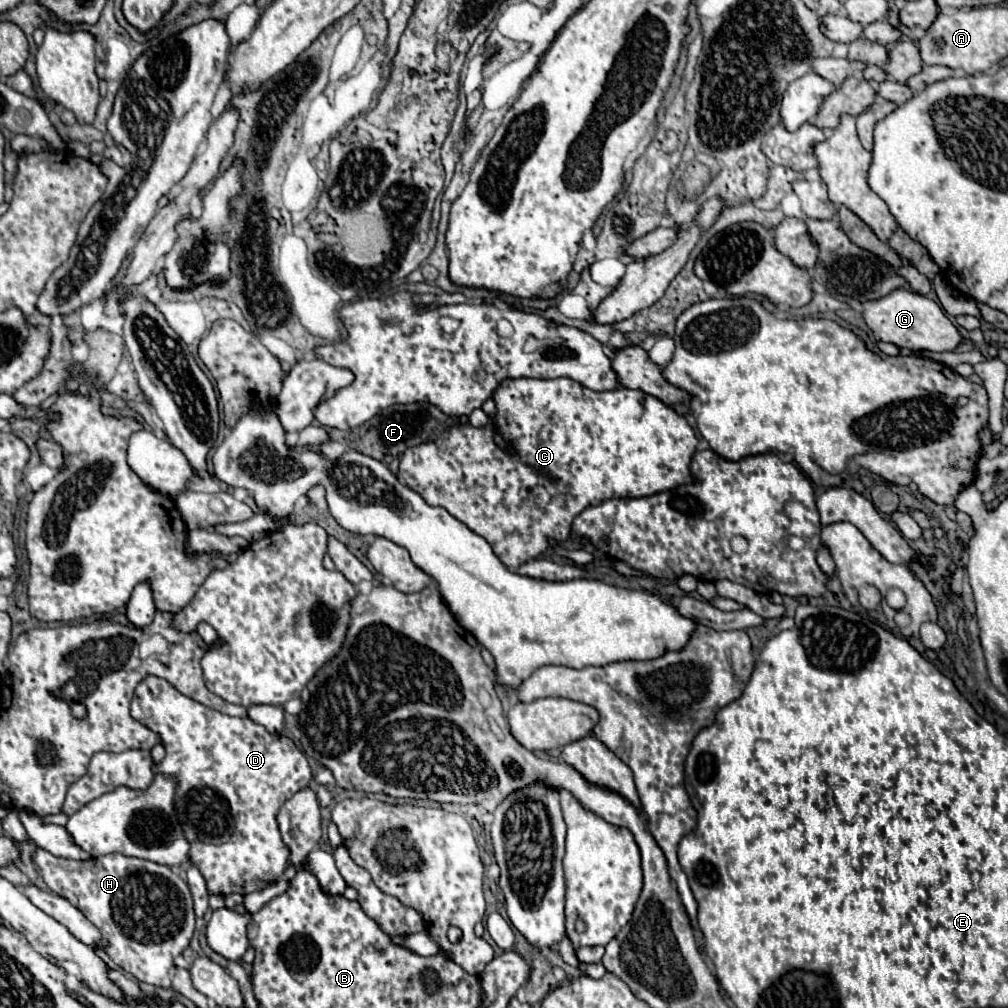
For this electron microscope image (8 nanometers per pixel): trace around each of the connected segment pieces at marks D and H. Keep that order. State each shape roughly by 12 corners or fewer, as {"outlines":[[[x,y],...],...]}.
{"outlines":[[[147,675],[131,717],[209,893],[289,867],[277,813],[313,779],[283,733]],[[35,849],[51,891],[139,981],[169,987],[195,929],[187,883],[119,853]]]}

